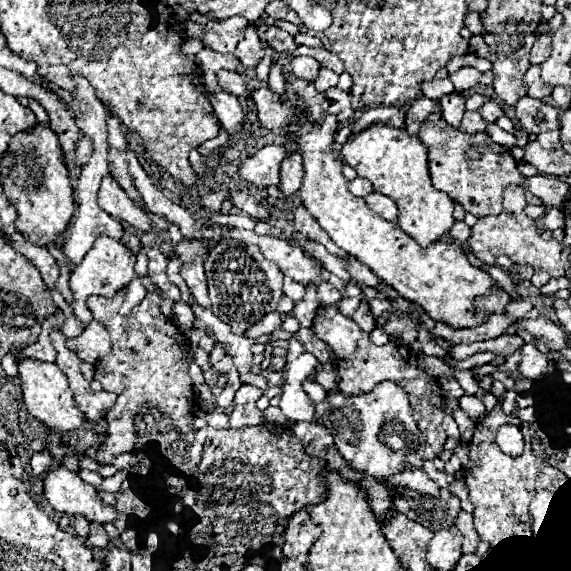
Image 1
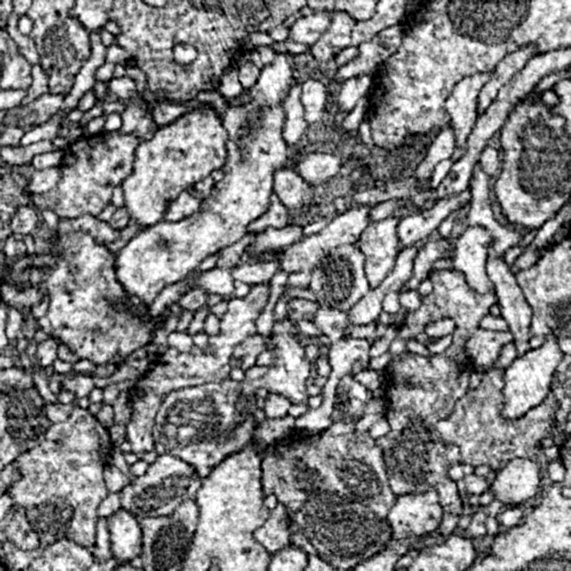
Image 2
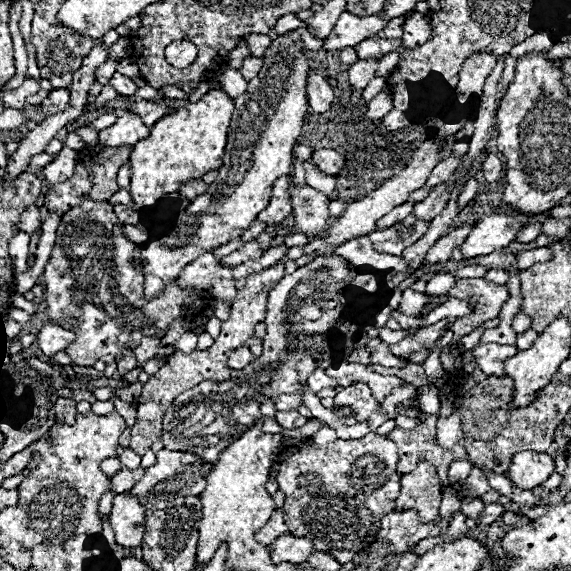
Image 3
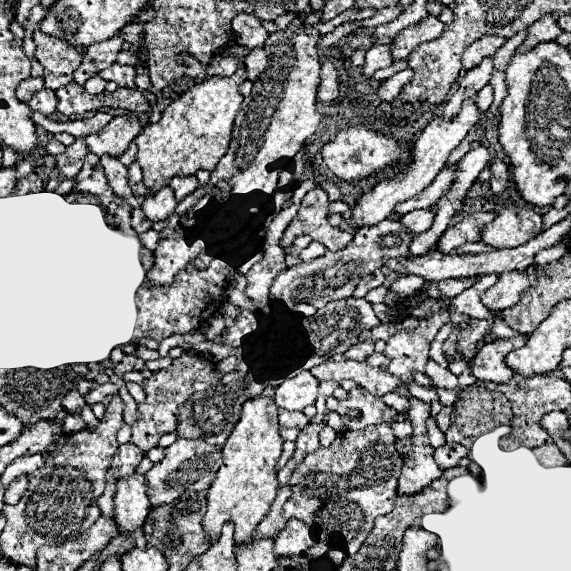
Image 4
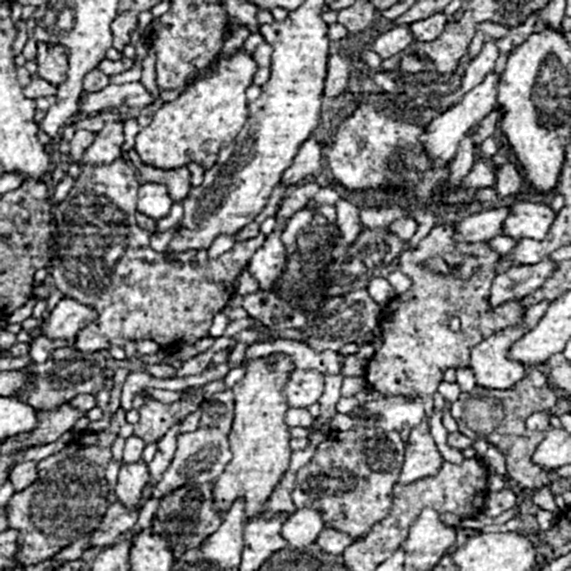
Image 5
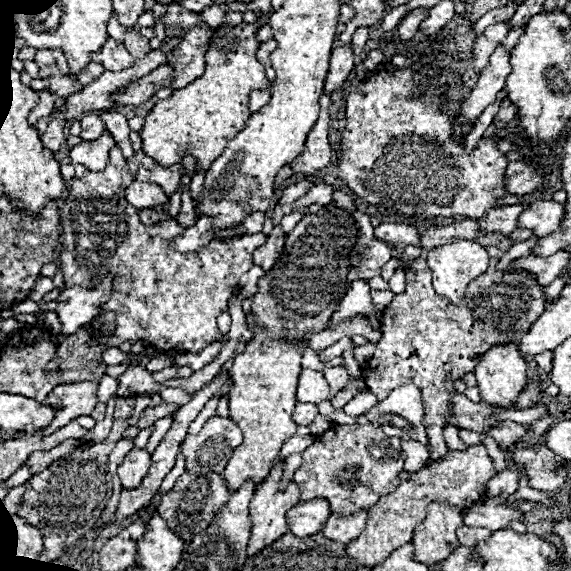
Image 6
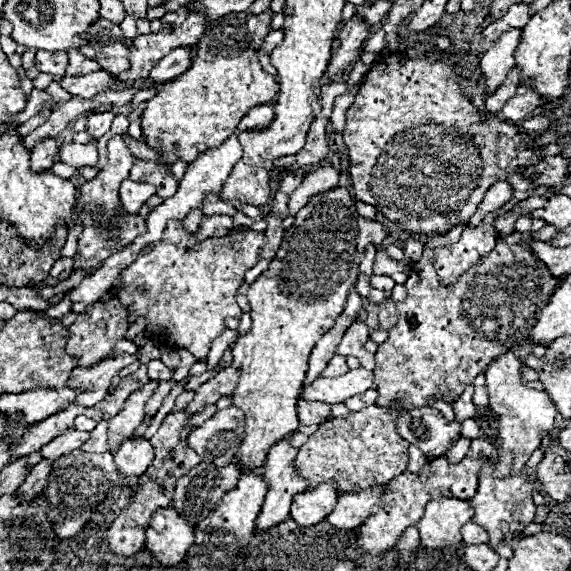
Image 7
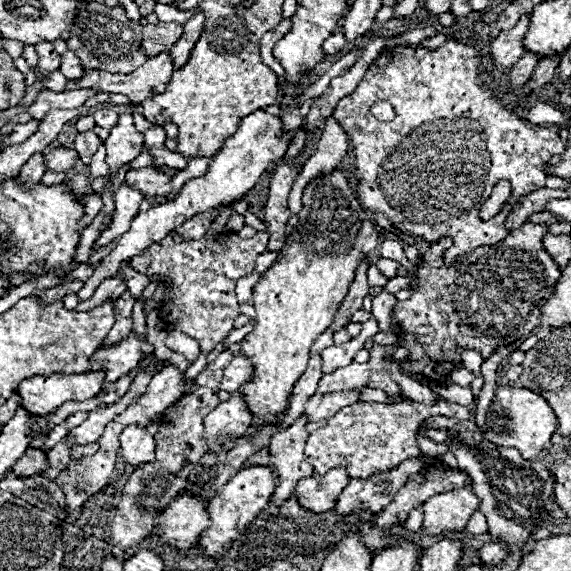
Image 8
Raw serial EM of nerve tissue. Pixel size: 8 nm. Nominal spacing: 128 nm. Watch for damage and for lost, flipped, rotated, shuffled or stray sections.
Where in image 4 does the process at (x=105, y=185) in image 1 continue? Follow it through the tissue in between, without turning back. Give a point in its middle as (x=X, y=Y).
(x=331, y=277)

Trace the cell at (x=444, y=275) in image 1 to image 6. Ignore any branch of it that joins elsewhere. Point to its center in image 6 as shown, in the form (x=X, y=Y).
(x=240, y=183)

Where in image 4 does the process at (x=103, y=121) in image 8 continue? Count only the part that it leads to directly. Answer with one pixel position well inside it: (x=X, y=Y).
(x=70, y=162)

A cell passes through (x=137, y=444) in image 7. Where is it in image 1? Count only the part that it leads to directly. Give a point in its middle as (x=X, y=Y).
(x=444, y=550)

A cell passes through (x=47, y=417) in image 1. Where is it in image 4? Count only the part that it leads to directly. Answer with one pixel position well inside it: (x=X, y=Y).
(x=544, y=353)

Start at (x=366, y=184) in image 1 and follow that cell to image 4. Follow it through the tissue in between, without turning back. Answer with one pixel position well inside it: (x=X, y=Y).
(x=184, y=186)

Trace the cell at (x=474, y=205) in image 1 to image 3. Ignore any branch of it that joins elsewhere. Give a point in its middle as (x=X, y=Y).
(x=97, y=180)

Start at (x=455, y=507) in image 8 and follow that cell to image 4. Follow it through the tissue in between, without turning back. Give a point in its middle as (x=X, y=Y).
(x=414, y=570)

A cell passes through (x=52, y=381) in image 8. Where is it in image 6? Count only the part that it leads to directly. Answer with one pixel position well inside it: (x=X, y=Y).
(x=15, y=414)

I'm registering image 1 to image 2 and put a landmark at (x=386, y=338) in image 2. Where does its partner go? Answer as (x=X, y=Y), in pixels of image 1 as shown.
(x=184, y=338)

